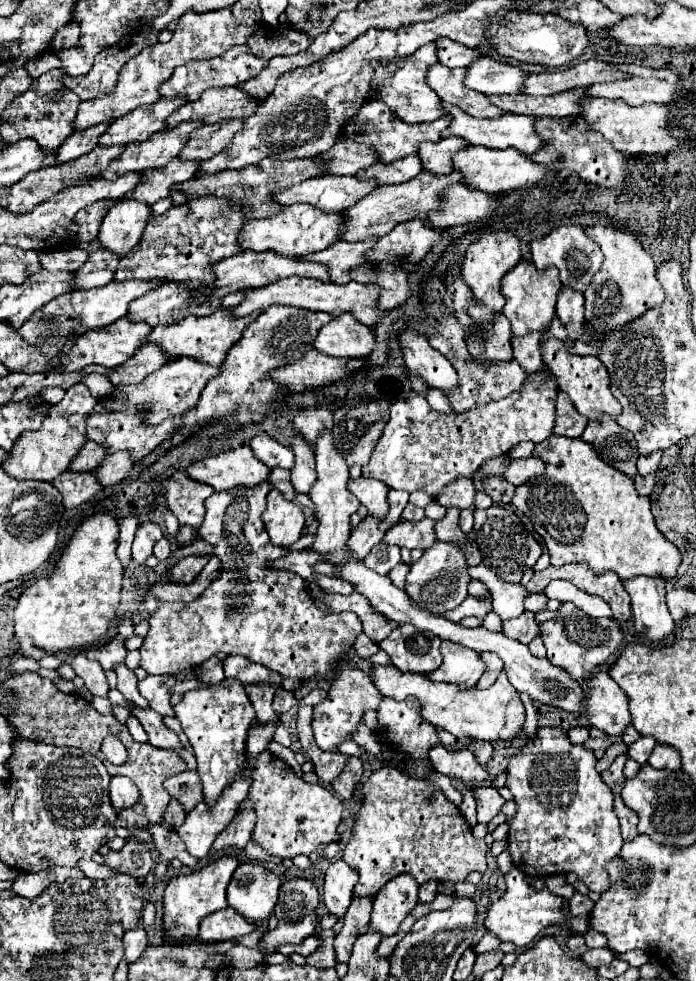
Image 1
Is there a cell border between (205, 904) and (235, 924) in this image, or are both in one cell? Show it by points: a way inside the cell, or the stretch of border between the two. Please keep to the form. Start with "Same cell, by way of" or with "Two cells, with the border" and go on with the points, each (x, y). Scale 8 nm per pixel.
Two cells, with the border (198, 940), (198, 934), (202, 920), (206, 916), (214, 914), (214, 912), (219, 912), (220, 910), (224, 910), (224, 908), (229, 907)

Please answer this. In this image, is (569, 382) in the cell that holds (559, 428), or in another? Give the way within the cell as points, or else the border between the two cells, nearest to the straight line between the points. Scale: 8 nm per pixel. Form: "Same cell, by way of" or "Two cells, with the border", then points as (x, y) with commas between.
Two cells, with the border (559, 390), (563, 390), (568, 394), (578, 414), (581, 414), (589, 421)

